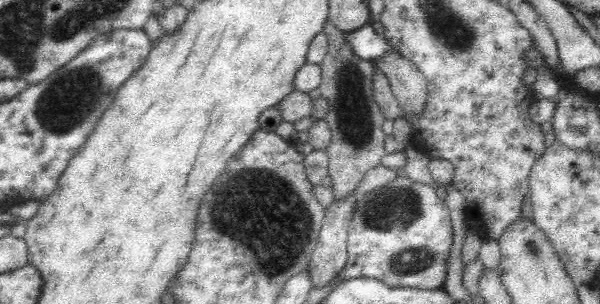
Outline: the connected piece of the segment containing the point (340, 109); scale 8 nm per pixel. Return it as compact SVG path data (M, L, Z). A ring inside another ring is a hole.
M328 19L322 30L328 41L328 52L319 64L321 70L321 101L329 104L325 120L331 129L331 143L325 149L329 159L328 173L334 202L344 200L354 193L362 178L370 170L380 167L386 155L386 136L382 125L385 120L376 107L372 90L373 76L376 72L371 60L362 60L353 54L345 43L344 33Z

